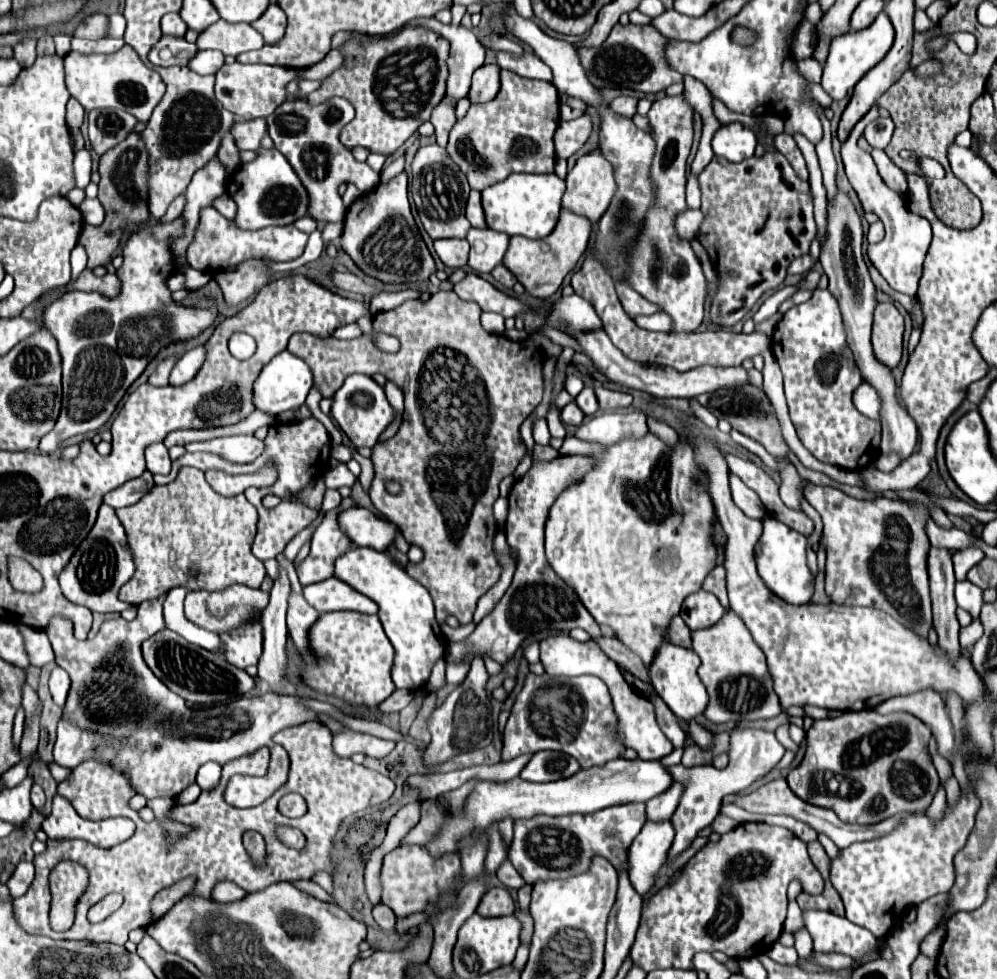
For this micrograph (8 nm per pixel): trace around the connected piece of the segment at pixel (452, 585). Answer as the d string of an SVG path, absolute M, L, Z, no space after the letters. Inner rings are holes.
M440 290L440 292L436 292L436 294L432 294L432 298L430 298L430 300L426 300L426 302L420 302L420 300L406 300L406 302L404 302L404 304L400 304L400 306L398 306L398 308L394 308L394 310L388 310L388 312L378 312L378 314L376 314L376 316L374 316L374 324L372 324L372 326L374 326L374 332L378 332L378 334L390 334L390 336L396 336L396 338L398 338L398 340L400 340L400 350L398 350L398 352L396 352L396 354L388 354L388 352L382 352L382 350L378 350L378 348L376 348L376 342L374 342L374 338L370 338L370 334L362 334L362 336L360 336L360 338L356 338L356 340L336 340L336 338L318 338L318 336L314 336L314 334L306 334L306 332L302 332L302 334L294 334L294 336L292 336L292 338L290 338L290 344L288 344L288 350L292 350L292 352L294 352L294 354L296 354L296 356L300 356L300 358L302 358L302 360L308 360L308 366L310 366L310 368L312 368L312 372L314 372L314 376L316 376L316 380L314 380L314 384L316 384L316 386L318 386L318 388L320 388L320 392L322 392L322 396L326 396L326 398L330 398L330 396L332 396L332 394L334 394L334 392L336 392L336 390L338 390L338 388L340 388L340 386L342 386L342 384L344 384L344 380L346 380L346 378L348 378L348 376L350 376L350 372L382 372L382 374L384 374L384 376L386 376L386 378L388 378L388 380L392 380L392 382L394 382L394 384L396 384L396 386L398 386L398 388L400 388L400 390L402 390L402 392L404 392L404 408L406 408L406 410L404 410L404 422L402 422L402 426L400 426L400 430L398 430L398 434L396 434L396 436L392 436L392 438L390 438L390 440L386 440L386 442L382 442L382 444L376 444L376 446L374 446L374 452L372 452L372 462L374 462L374 470L376 470L376 476L374 476L374 480L372 480L372 486L370 486L370 498L372 498L372 502L374 502L374 506L376 506L376 508L378 508L378 510L380 510L380 512L382 512L382 516L384 516L384 518L386 518L386 520L390 520L390 522L394 522L394 524L398 524L398 528L400 528L400 532L402 532L402 536L404 536L404 538L406 538L406 540L408 540L408 542L410 542L410 544L418 544L418 546L420 546L420 548L422 548L422 550L424 550L424 560L422 560L422 562L418 562L418 564L412 564L412 562L410 562L410 564L408 564L408 566L406 566L406 572L408 572L408 574L410 574L410 576L412 576L412 578L416 578L416 580L420 580L420 584L424 584L424 586L426 586L426 588L428 588L428 592L430 592L430 596L432 596L432 600L434 600L434 606L436 606L436 620L438 620L438 622L440 622L440 624L444 624L444 622L446 622L446 618L448 618L448 616L456 616L456 618L458 618L458 620L460 620L460 624L468 624L468 622L472 622L472 614L474 614L474 610L476 610L476 602L478 602L478 600L480 600L480 596L484 596L484 594L486 594L486 592L488 592L488 590L490 590L490 588L492 588L492 586L494 586L494 584L496 584L496 582L498 582L498 578L500 578L500 572L502 572L502 568L500 568L500 564L498 564L498 562L496 562L496 556L494 556L494 548L492 548L492 540L494 540L494 534L496 534L496 520L494 520L494 516L492 516L492 504L494 504L494 500L496 500L496 498L498 498L498 484L500 484L500 480L502 480L502 478L504 478L504 476L510 476L510 474L512 474L512 472L514 472L514 470L516 470L516 466L518 466L518 464L520 464L520 460L522 460L522 456L524 456L524 454L526 454L526 448L524 448L524 442L522 442L522 438L520 438L520 424L522 424L522 422L524 422L524 420L526 420L526 416L530 416L530 414L532 414L532 412L534 412L534 408L536 408L536 406L538 406L538 404L540 404L540 402L542 402L542 396L544 396L544 374L542 374L542 366L544 366L544 356L546 356L546 354L544 354L544 352L542 352L542 350L538 350L538 346L536 346L536 344L534 344L534 340L532 340L532 338L530 338L530 336L528 336L528 338L526 338L526 340L522 340L522 342L514 342L514 340L508 340L508 338L506 338L506 336L502 336L502 334L488 334L488 332L486 332L486 330L484 330L484 328L482 328L482 324L481 324L481 322L480 322L480 316L481 316L481 314L482 314L482 310L481 310L481 308L480 308L480 306L478 306L478 304L476 304L476 302L466 302L466 300L460 300L460 298L458 298L458 296L456 296L456 292L454 292L454 290L446 290L446 292L444 292L444 290ZM436 348L450 348L450 350L454 350L454 352L456 352L456 354L464 354L464 356L466 356L466 360L468 360L468 364L470 364L470 366L472 366L472 368L474 368L474 370L476 370L476 372L478 372L478 376L480 376L480 380L474 380L474 384L470 384L470 380L468 380L468 378L466 378L466 376L468 376L468 374L466 374L466 372L468 372L468 368L460 368L460 372L458 372L458 366L456 366L456 364L452 364L452 360L446 360L446 362L444 362L444 366L442 366L442 368L436 368L436 372L448 372L448 386L442 386L442 390L444 390L444 388L446 388L446 392L448 392L448 390L450 390L450 392L448 392L448 398L446 398L446 396L432 396L432 400L434 400L434 406L432 406L432 404L430 404L430 396L428 396L428 394L424 394L424 372L426 372L426 360L428 360L428 358L430 358L430 354L432 354L432 352L434 352L434 350L436 350ZM466 380L468 380L468 384L466 384ZM458 382L462 382L462 384L466 384L466 386L468 386L468 392L462 392L462 390L458 390L458 388L460 388L460 386L462 386L462 384L458 384ZM440 398L442 398L442 406L444 406L444 404L446 404L446 406L444 406L444 422L436 422L436 420L430 420L430 422L428 422L428 420L426 420L426 414L424 414L424 412L428 412L428 416L432 416L432 418L438 418L438 414L440 414L440 406L438 406L438 404L440 404ZM444 400L448 400L448 402L444 402ZM386 480L396 480L396 482L400 482L400 484L402 484L402 492L400 492L400 494L396 494L396 496L394 496L394 494L388 494L388 492L386 492L386 488L384 488L384 482L386 482Z

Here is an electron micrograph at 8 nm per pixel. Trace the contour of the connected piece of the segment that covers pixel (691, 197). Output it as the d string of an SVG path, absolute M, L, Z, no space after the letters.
M690 174L688 176L688 184L686 184L688 206L690 208L700 208L700 196L702 196L702 190L700 190L700 184L698 184L698 176Z

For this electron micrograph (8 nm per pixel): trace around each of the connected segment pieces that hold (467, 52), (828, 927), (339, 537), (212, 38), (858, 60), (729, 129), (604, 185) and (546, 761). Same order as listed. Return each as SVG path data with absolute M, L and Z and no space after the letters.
M414 18L412 22L406 24L406 28L408 26L422 26L426 30L432 30L444 36L452 44L450 58L448 58L450 76L448 76L446 98L452 100L452 104L456 106L456 102L468 94L474 70L484 64L486 48L478 42L474 32L466 30L462 24L450 26L450 24L438 22L436 18Z
M806 910L802 916L814 940L814 952L840 952L860 960L878 950L878 938L848 918L824 910Z
M344 498L338 508L324 514L322 524L314 532L310 556L296 568L296 572L300 574L302 586L322 582L322 580L334 576L336 558L346 554L350 550L350 546L354 544L340 528L338 516L340 516L340 512L344 512L348 508L356 508L356 506L358 504L352 498Z
M218 20L204 32L200 32L196 46L200 50L220 50L224 56L238 56L242 52L262 48L264 40L246 22L230 24L226 20Z
M880 12L876 16L876 20L862 30L848 30L846 34L838 36L832 40L830 44L830 54L824 62L824 74L822 74L822 88L826 90L826 94L832 100L842 100L848 96L850 90L854 90L854 86L868 74L868 70L872 70L892 48L894 44L894 26L888 18L886 12Z
M740 122L720 126L712 138L714 154L730 162L742 162L746 158L752 158L756 144L756 134L750 128L744 128Z
M594 148L592 152L580 156L576 166L572 168L572 172L568 172L568 176L566 176L566 194L562 198L562 204L566 208L570 208L572 212L580 214L580 216L586 216L590 222L598 222L600 216L610 206L610 202L616 194L616 188L618 186L616 186L612 164L604 158L600 148Z
M542 750L532 756L532 760L522 770L520 778L528 782L554 782L560 778L570 778L578 770L580 770L580 764L576 758L564 752Z

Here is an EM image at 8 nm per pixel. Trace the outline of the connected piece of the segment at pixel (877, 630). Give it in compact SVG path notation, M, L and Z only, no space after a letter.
M686 426L688 440L692 440L692 446L696 448L696 456L700 456L700 464L704 464L704 470L710 478L710 490L712 500L716 504L716 514L720 524L724 526L728 534L726 542L726 582L728 582L728 594L730 594L730 610L736 612L746 628L750 630L754 642L764 650L770 674L774 678L774 690L780 698L782 710L788 710L790 706L820 706L828 710L864 710L874 708L880 702L902 696L902 694L914 694L920 690L936 690L940 694L944 692L956 692L964 702L968 700L980 700L980 678L976 676L970 660L966 654L960 654L958 658L950 658L946 650L942 650L938 644L930 644L928 638L918 636L910 628L902 626L898 620L888 616L886 612L878 608L850 608L850 606L838 606L834 602L830 604L788 604L776 594L768 590L764 580L756 572L756 558L754 548L756 542L762 536L762 522L752 520L742 514L742 510L732 502L730 486L728 486L728 466L722 456L722 452L710 444L694 426Z

